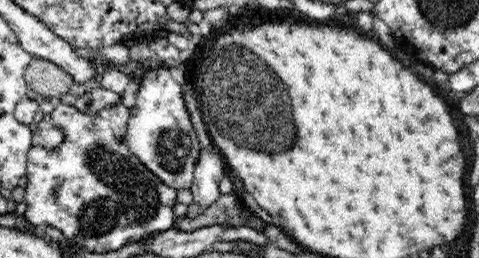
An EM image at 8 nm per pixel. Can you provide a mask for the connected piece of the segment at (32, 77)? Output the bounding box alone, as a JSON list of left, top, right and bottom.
[25,57,74,98]

